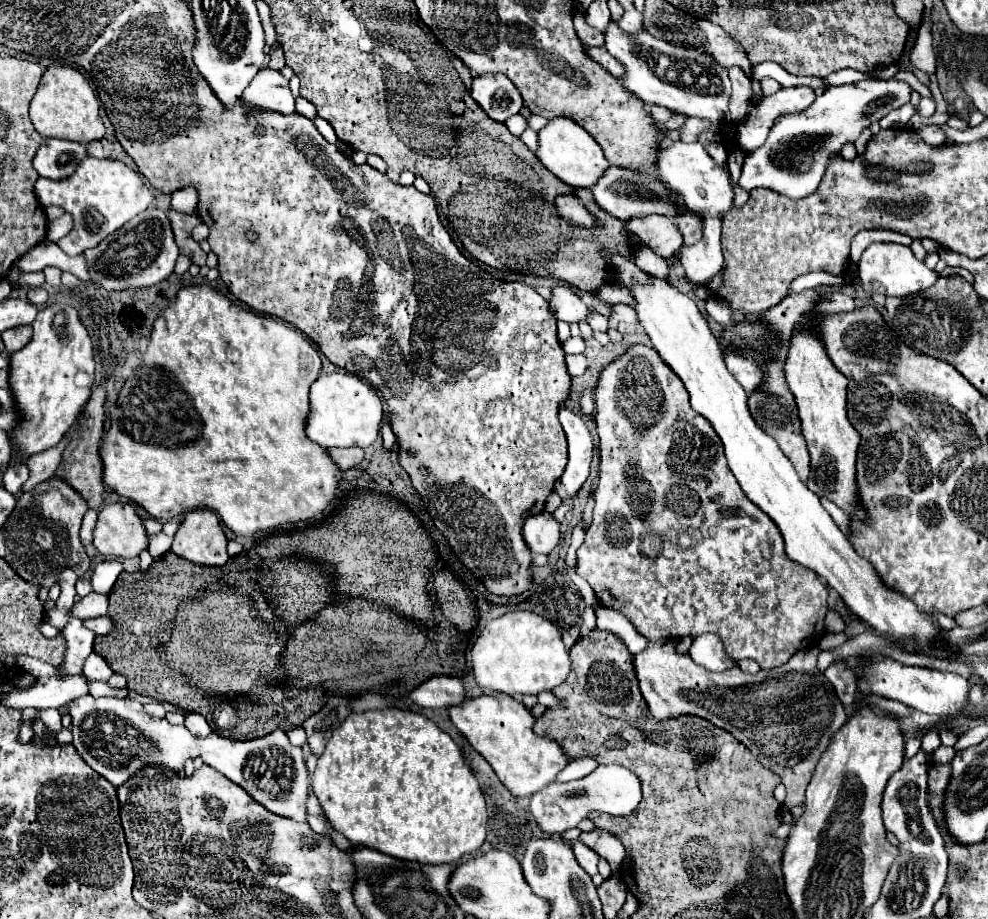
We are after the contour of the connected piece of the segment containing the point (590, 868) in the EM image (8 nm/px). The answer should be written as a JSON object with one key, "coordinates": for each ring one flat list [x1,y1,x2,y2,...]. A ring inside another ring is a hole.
{"coordinates":[[574,841,572,843,572,851,574,851,574,857,576,857,576,861,578,861,578,865,588,873,588,875,596,875,598,873,598,855,590,849,590,847,586,847,584,843,580,843,580,841]]}

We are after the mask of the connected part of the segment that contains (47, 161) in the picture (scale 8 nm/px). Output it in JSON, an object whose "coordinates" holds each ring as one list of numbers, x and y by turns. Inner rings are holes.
{"coordinates":[[44,139,32,163,40,177,64,179,66,175,74,173,78,161,82,161,84,155,86,147,80,143,64,139]]}

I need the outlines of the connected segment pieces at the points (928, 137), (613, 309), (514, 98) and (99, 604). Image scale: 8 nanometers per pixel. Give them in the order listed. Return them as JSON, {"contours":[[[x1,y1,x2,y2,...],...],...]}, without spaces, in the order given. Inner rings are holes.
{"contours":[[[926,125,926,127,922,127,918,133,920,133,920,137,922,137,928,145,932,145,932,147,938,147,938,145,942,145,942,143,948,143,948,137,944,135,944,131,942,131,938,125]],[[624,303,610,305,608,321,610,321,610,325,618,325,618,323,630,323,630,325,634,325,634,323,638,323,634,309,630,305,624,305]],[[502,73,476,77,472,81,470,95,482,107,482,111,498,123,506,123,508,117,516,115,522,109,520,93,516,91,514,83]],[[90,593,86,597,82,597,78,603,74,603,72,607,72,615,78,619,88,619,88,617,102,617,108,611,108,597,106,595,98,595,98,593]]]}

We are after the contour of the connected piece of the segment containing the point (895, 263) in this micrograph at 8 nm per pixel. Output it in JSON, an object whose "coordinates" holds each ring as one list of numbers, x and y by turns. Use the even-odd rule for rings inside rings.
{"coordinates":[[872,243,862,253,858,275,862,279,862,287,866,293,882,293,892,297,906,297,910,293,918,293,920,289,932,287,938,279,938,273,928,269,922,261,918,261,910,247,896,243]]}

